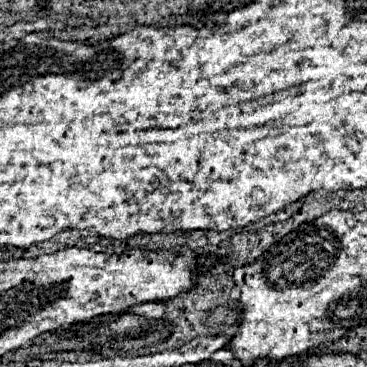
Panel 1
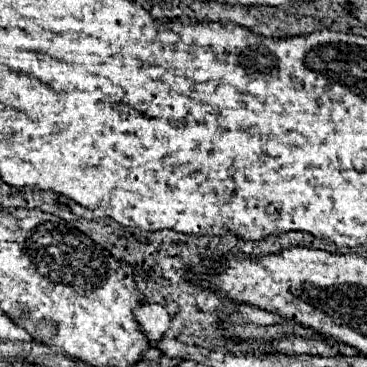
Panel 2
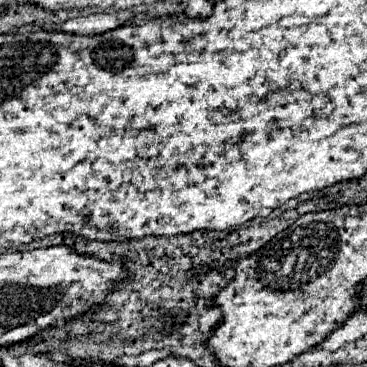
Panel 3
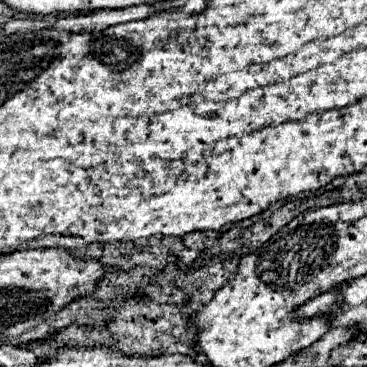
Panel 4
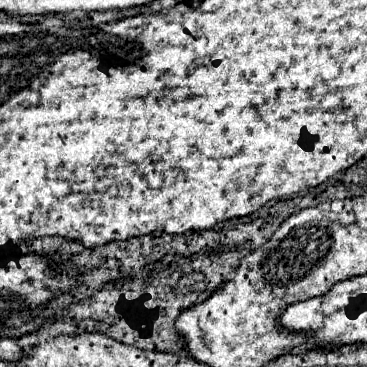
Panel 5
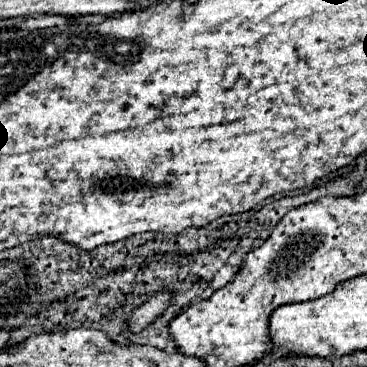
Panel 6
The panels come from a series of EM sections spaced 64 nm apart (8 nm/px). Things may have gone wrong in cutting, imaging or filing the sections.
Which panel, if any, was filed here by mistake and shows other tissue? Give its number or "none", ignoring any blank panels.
none

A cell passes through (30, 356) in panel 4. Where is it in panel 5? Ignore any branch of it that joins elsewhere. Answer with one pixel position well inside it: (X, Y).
(6, 349)

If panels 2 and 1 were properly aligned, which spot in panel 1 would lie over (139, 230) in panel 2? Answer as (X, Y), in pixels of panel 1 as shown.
(227, 230)

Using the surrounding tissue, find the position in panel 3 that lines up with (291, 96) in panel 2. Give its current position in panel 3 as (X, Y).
(75, 96)

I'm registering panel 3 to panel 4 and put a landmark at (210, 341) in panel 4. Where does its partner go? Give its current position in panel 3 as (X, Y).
(210, 341)

